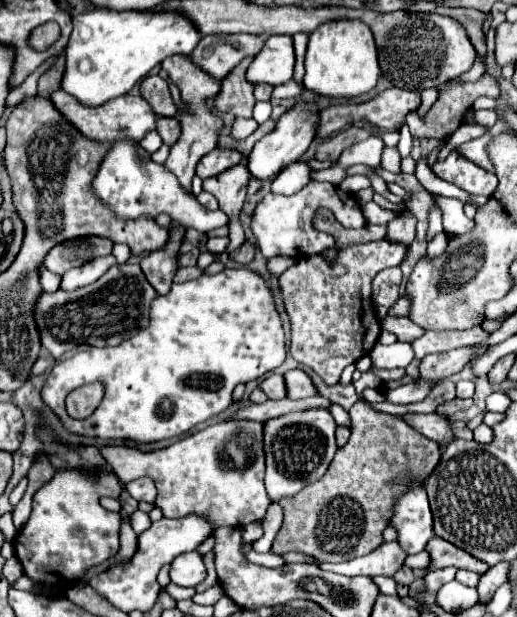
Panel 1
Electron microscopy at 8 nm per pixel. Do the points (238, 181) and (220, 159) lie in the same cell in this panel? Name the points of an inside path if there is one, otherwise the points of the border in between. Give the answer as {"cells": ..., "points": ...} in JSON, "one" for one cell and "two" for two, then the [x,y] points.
{"cells":"two","points":[[204,180],[214,176],[218,176],[219,174],[225,172],[225,170],[231,169],[233,166],[236,166],[237,164],[240,164],[243,161]]}

